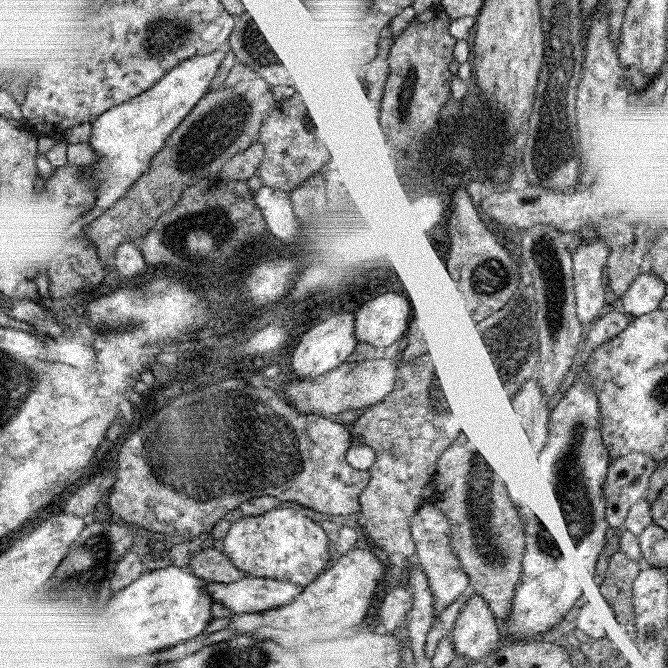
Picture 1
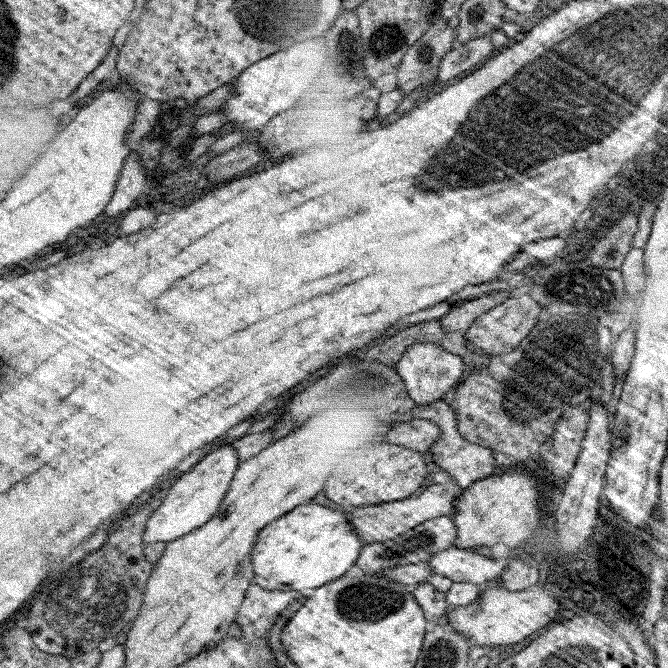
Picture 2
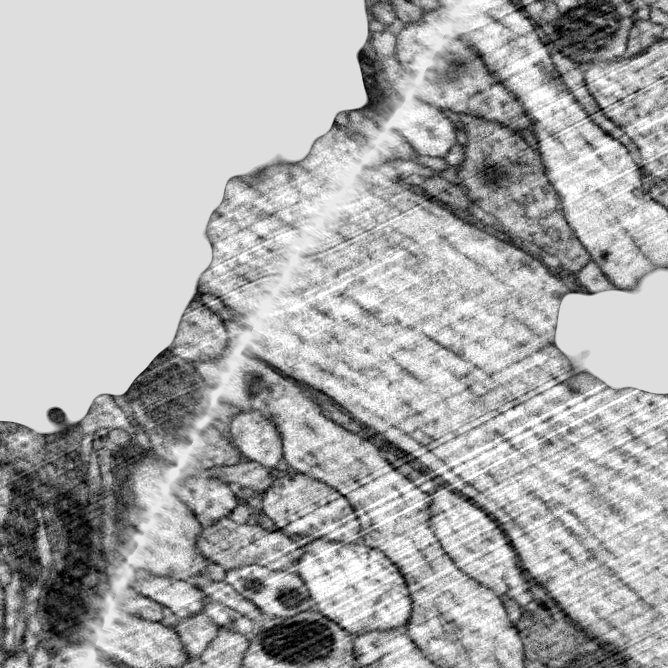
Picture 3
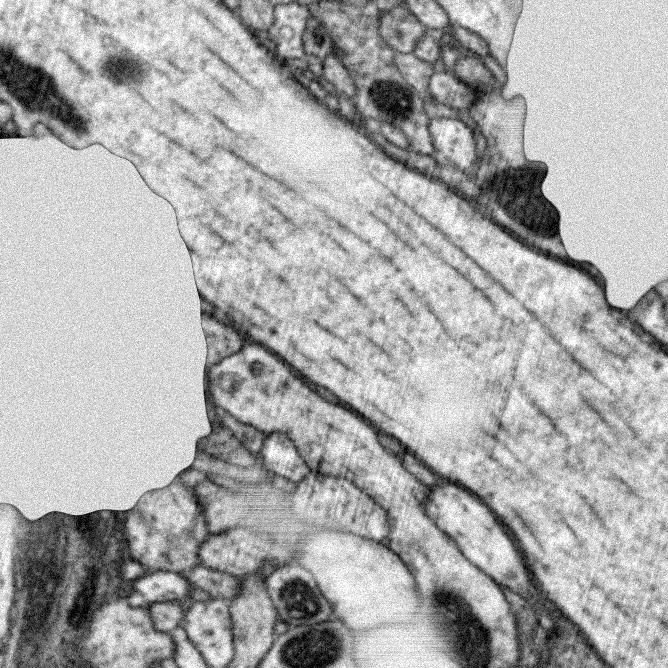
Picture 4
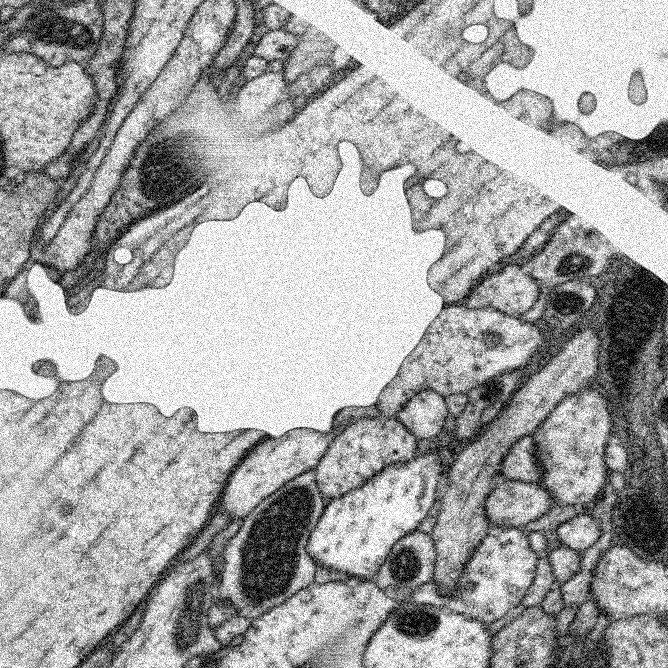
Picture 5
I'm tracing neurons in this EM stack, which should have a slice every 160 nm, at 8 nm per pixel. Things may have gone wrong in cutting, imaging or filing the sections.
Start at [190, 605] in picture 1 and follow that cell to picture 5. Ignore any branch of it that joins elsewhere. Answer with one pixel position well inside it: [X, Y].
[354, 535]

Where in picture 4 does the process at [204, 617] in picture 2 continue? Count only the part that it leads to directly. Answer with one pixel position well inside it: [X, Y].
[462, 612]

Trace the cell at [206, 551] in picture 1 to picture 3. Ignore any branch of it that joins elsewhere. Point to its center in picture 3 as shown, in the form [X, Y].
[233, 546]

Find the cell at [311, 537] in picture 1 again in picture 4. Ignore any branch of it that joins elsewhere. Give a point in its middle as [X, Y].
[323, 503]

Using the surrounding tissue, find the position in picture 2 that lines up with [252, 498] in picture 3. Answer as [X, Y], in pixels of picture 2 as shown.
[438, 457]

